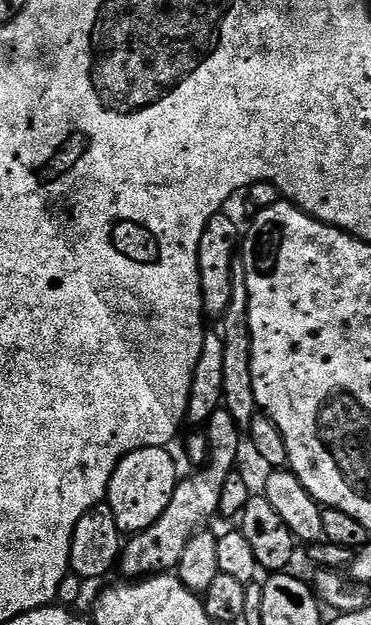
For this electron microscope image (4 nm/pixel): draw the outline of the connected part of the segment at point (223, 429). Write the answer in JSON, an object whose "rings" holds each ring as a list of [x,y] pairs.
{"rings":[[[218,408],[209,418],[207,433],[211,444],[208,462],[194,469],[190,478],[182,477],[178,481],[171,504],[167,504],[167,512],[163,512],[163,516],[159,516],[159,520],[155,520],[151,528],[140,530],[122,545],[119,570],[125,573],[126,579],[140,580],[151,578],[155,574],[176,571],[183,556],[183,548],[187,548],[190,540],[208,527],[205,525],[213,517],[218,517],[219,496],[223,496],[223,484],[227,484],[227,480],[235,472],[236,466],[233,465],[241,454],[243,430],[237,425],[231,412]]]}

